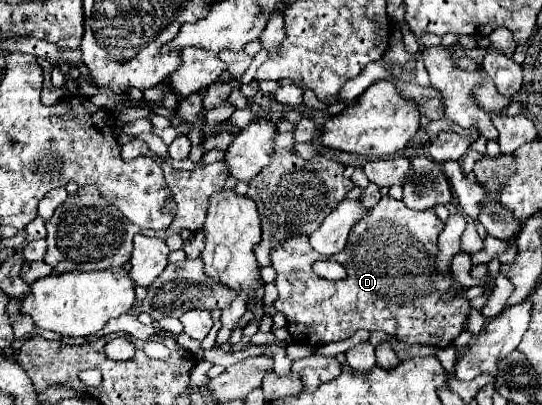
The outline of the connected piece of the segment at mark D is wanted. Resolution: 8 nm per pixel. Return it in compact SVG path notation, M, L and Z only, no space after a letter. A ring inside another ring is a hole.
M389 195L381 197L371 213L351 229L347 249L335 257L347 269L347 277L341 281L315 277L311 263L316 262L321 255L310 246L307 235L295 233L281 241L279 247L271 251L271 265L277 271L275 285L279 289L275 307L287 317L287 331L293 343L317 347L331 341L349 339L357 329L381 329L405 343L423 343L433 347L453 345L453 341L463 333L463 323L469 317L471 305L465 295L455 295L451 301L443 299L443 295L453 287L453 275L449 273L447 277L439 277L439 273L433 273L435 253L439 253L437 235L441 229L443 221L435 215L435 211L413 211Z

